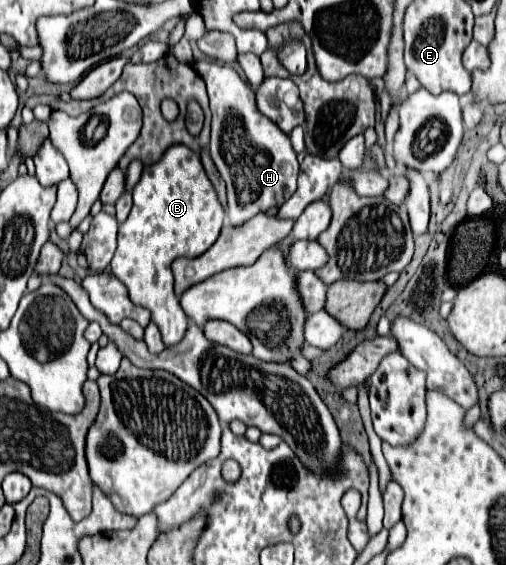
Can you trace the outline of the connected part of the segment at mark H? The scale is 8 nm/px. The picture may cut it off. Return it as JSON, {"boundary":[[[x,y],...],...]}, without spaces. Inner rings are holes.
{"boundary":[[[194,61],[192,67],[204,79],[212,111],[210,157],[228,187],[228,221],[240,225],[260,211],[280,207],[296,191],[298,161],[290,139],[280,127],[264,117],[254,101],[254,89],[232,69],[214,61]],[[238,115],[244,125],[244,137],[238,147]]]}

